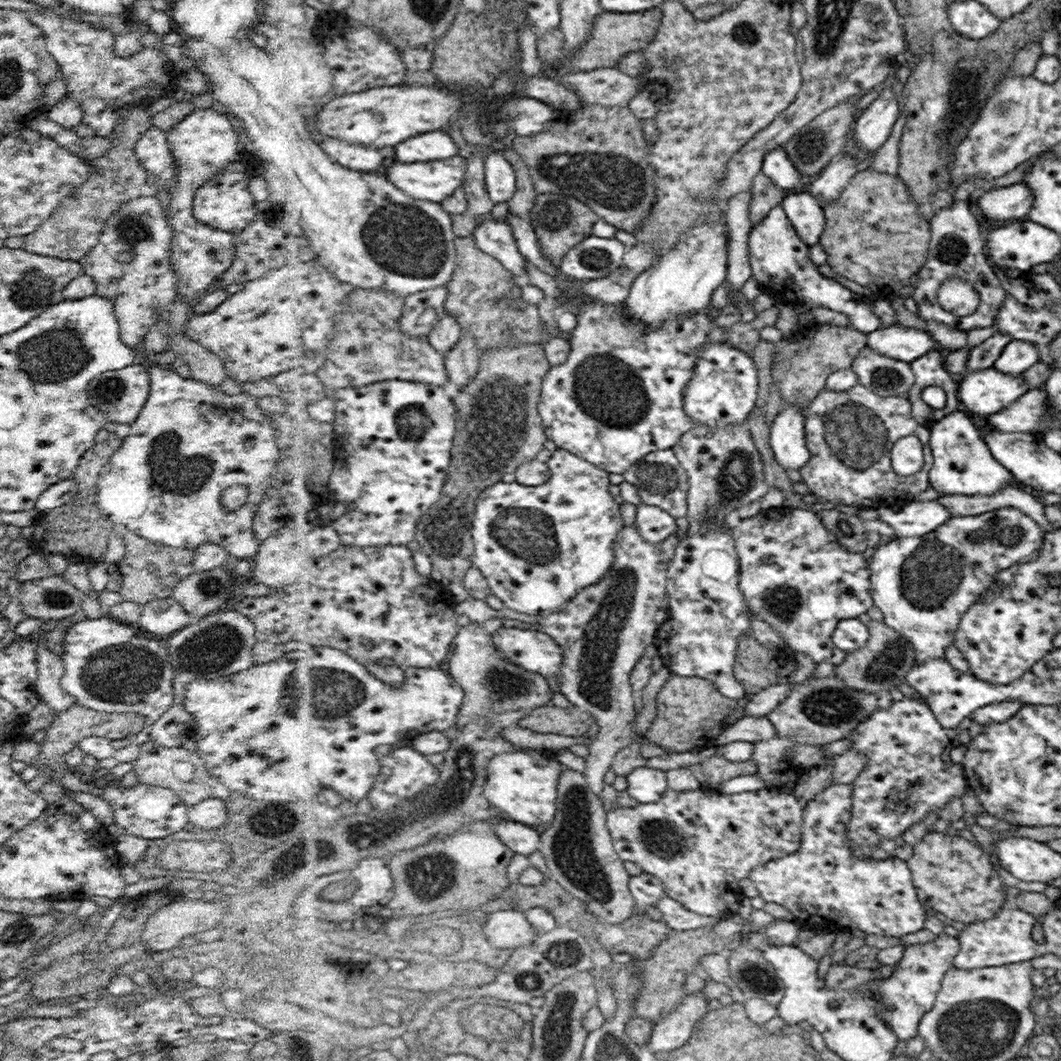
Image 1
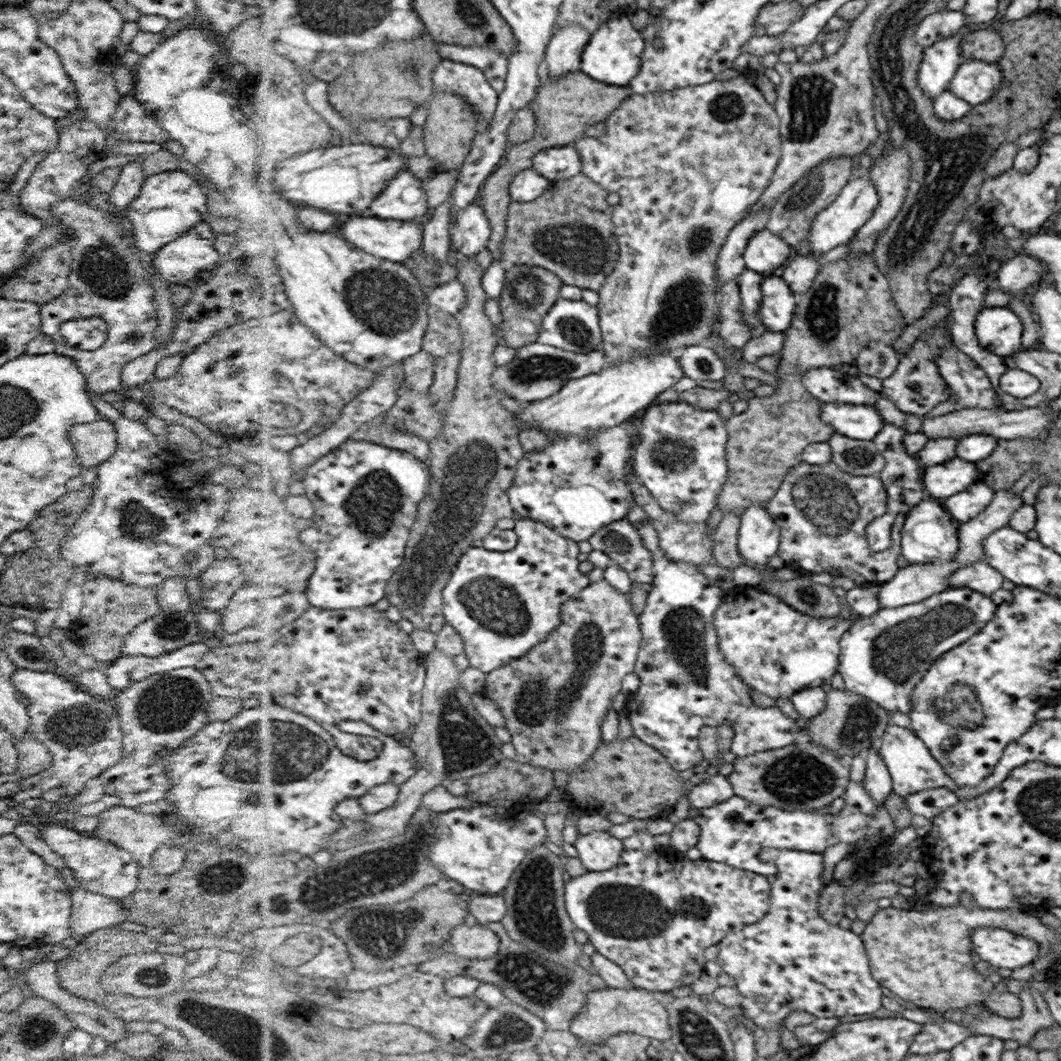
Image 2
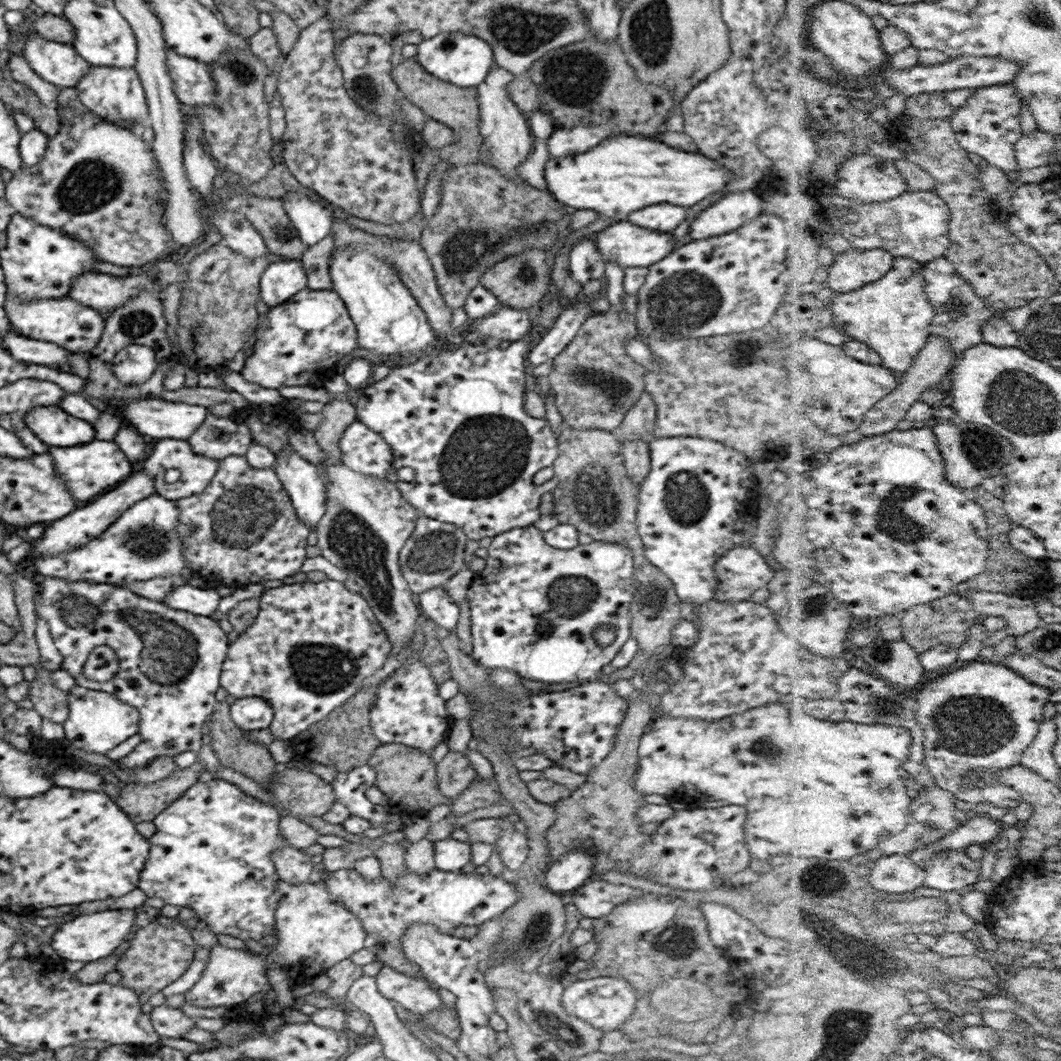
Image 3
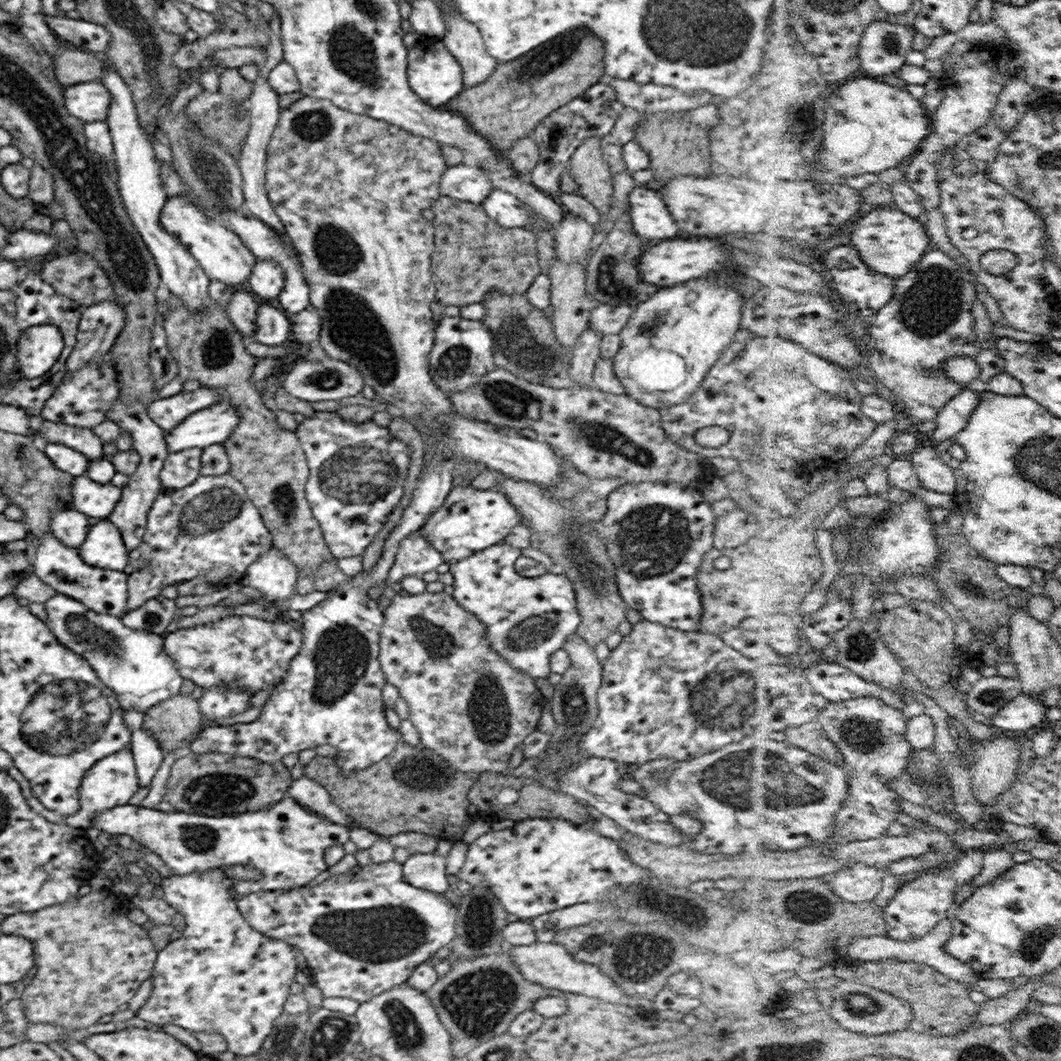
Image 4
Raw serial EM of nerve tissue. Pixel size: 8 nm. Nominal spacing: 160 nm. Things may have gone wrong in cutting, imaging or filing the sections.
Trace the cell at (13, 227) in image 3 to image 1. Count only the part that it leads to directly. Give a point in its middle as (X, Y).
(1056, 204)

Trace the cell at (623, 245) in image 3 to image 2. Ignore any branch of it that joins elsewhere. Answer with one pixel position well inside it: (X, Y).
(394, 241)

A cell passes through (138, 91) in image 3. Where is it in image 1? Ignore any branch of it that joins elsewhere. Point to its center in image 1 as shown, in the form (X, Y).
(967, 17)

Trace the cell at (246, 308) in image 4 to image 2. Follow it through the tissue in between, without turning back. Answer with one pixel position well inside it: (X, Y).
(799, 273)

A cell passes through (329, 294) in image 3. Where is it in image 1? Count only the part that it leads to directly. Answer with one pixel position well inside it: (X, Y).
(780, 263)

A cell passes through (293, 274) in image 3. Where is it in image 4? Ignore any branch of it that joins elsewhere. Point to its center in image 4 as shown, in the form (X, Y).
(273, 328)

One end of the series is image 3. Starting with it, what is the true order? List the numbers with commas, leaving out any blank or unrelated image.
3, 1, 2, 4

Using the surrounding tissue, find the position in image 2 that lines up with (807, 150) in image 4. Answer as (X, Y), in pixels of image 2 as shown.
(234, 119)

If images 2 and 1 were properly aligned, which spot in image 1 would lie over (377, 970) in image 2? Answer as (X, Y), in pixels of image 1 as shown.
(424, 909)

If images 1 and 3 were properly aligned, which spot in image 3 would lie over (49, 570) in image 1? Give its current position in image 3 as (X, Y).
(1047, 620)

